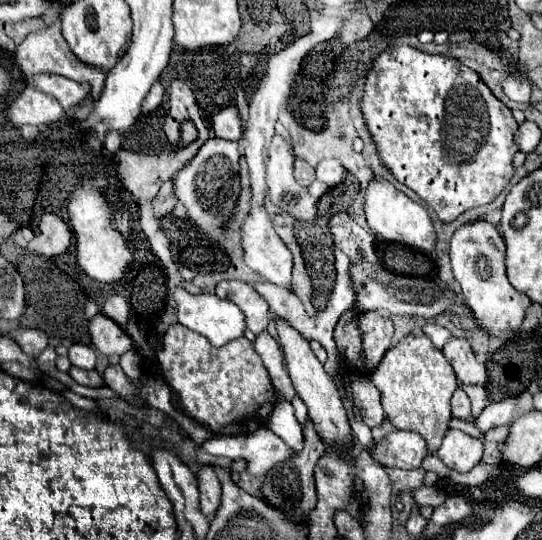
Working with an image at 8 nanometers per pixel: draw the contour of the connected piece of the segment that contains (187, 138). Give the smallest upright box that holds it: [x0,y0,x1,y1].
[179,120,198,146]

